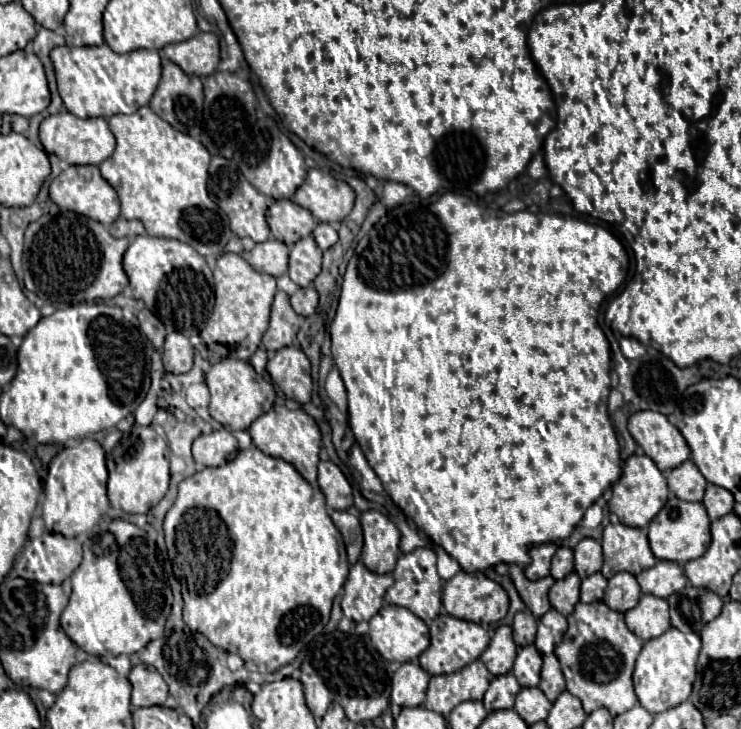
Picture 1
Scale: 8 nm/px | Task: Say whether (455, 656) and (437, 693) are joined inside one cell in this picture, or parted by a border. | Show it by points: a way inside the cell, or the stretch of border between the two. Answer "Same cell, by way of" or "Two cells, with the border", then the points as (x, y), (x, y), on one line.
Two cells, with the border (431, 676), (452, 674), (452, 672), (458, 672), (458, 670), (462, 670), (464, 666), (471, 664), (472, 662), (474, 662), (474, 660), (480, 659)

